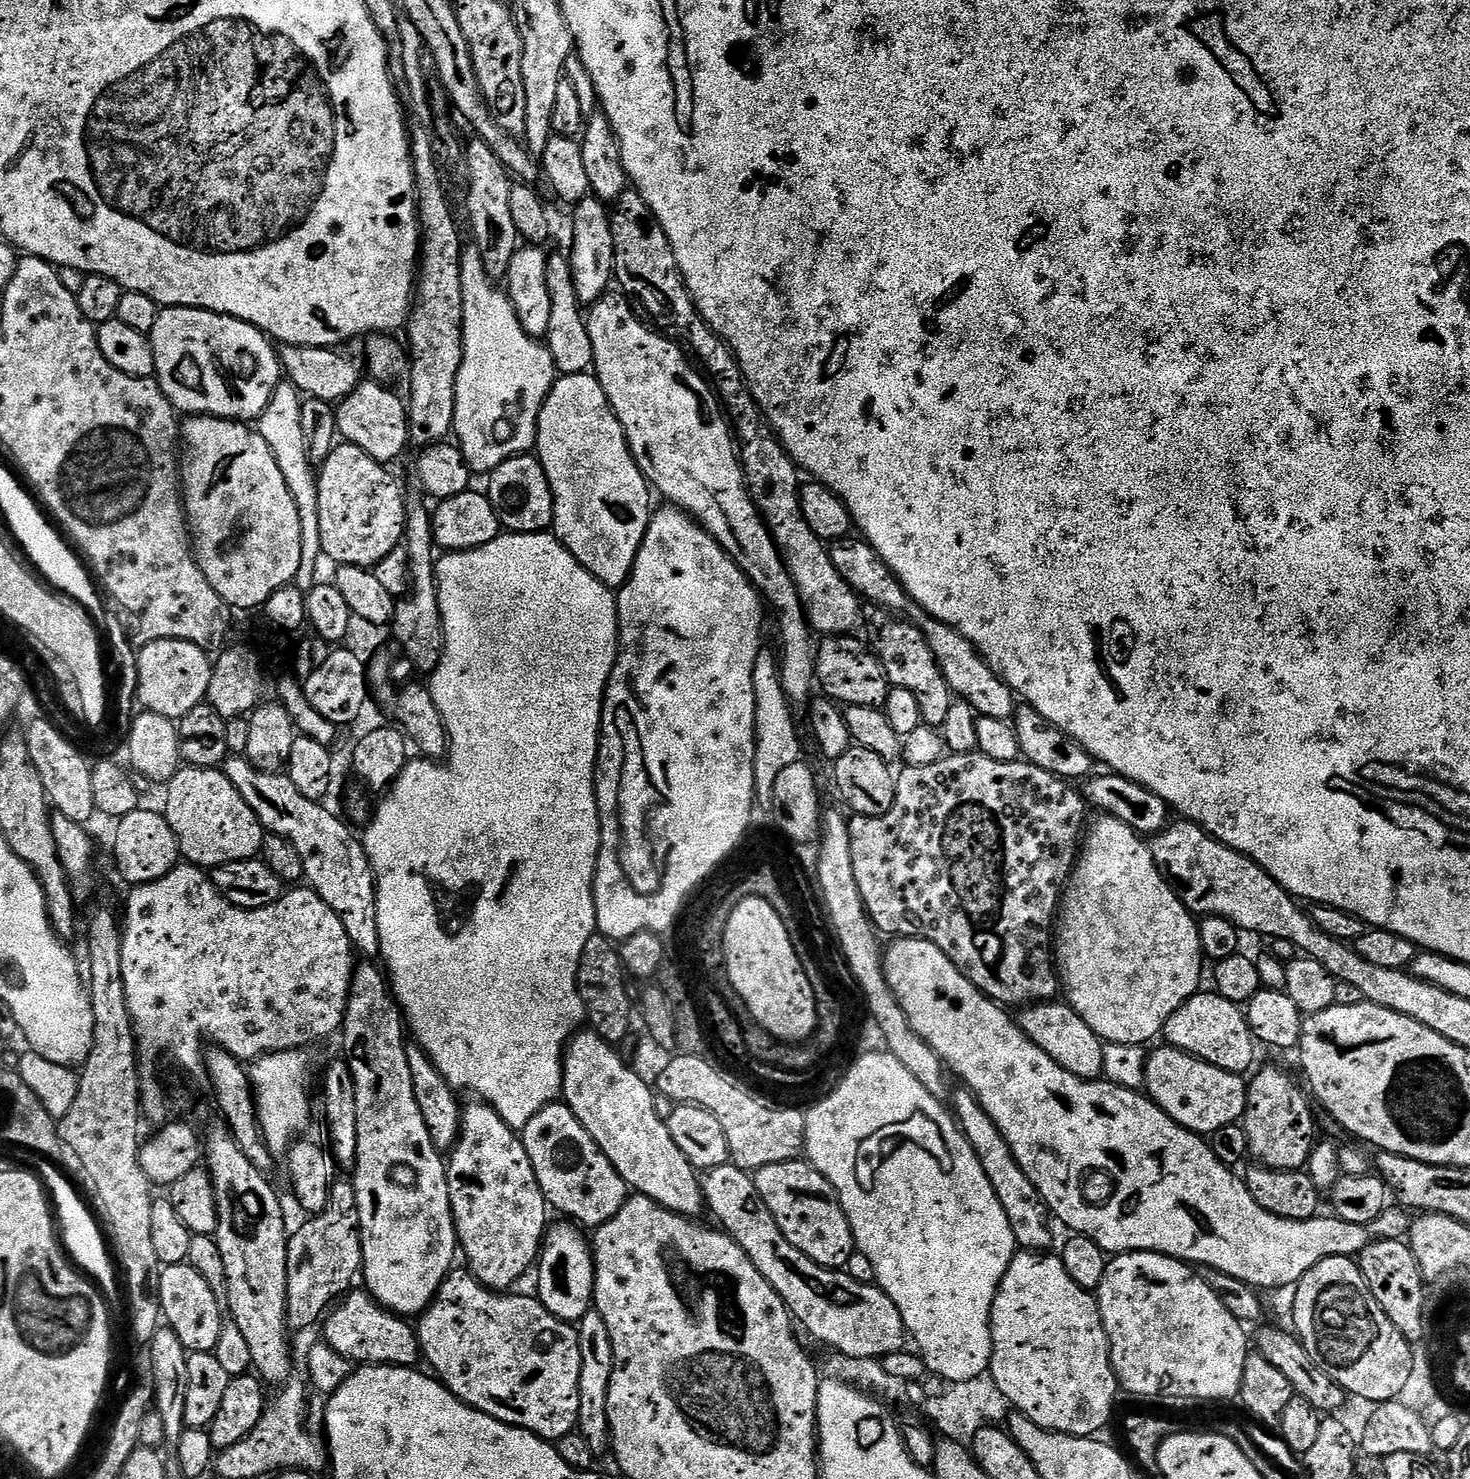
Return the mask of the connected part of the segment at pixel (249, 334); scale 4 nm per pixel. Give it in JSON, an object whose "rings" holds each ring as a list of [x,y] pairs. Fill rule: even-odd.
{"rings":[[[164,308],[156,313],[150,343],[156,363],[155,379],[172,407],[180,414],[256,422],[268,409],[276,386],[282,380],[282,365],[273,341],[254,325],[236,320],[232,316],[207,312],[201,308]]]}

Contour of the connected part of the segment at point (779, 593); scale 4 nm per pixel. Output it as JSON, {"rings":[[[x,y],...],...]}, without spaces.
{"rings":[[[615,291],[601,296],[586,312],[589,338],[593,346],[594,375],[600,381],[602,390],[606,390],[606,398],[616,411],[616,417],[620,419],[628,439],[628,449],[632,451],[632,457],[636,459],[644,479],[668,499],[665,501],[669,505],[687,512],[717,540],[721,548],[731,553],[748,572],[749,579],[756,585],[761,597],[780,611],[780,640],[784,643],[784,661],[780,664],[779,679],[789,705],[796,710],[804,708],[814,698],[812,680],[814,684],[816,648],[808,645],[808,639],[814,636],[814,632],[808,622],[805,601],[796,589],[794,578],[784,565],[784,558],[772,541],[772,535],[768,533],[764,517],[757,512],[756,505],[746,491],[746,481],[742,465],[734,451],[734,436],[730,431],[729,421],[709,381],[699,371],[696,373],[688,365],[687,358],[680,353],[683,352],[681,345],[661,336],[639,315],[636,317],[631,306],[623,300],[625,297]]]}

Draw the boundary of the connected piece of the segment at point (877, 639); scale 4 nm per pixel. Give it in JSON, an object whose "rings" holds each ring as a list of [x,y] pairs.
{"rings":[[[876,608],[876,609],[873,609],[872,611],[874,612],[871,614],[869,620],[868,620],[868,617],[866,620],[867,624],[869,622],[869,624],[871,625],[870,630],[868,632],[869,637],[867,636],[868,644],[869,644],[869,647],[871,648],[871,651],[873,652],[873,655],[876,656],[876,658],[880,661],[880,664],[883,666],[883,670],[887,674],[889,685],[895,688],[908,689],[915,694],[915,697],[917,699],[918,709],[919,709],[919,715],[922,717],[923,723],[925,725],[943,726],[944,723],[946,722],[947,714],[950,713],[950,708],[952,704],[954,703],[954,700],[952,697],[952,691],[950,687],[948,686],[948,684],[945,682],[944,673],[940,670],[939,665],[937,664],[936,660],[933,658],[933,652],[930,650],[929,644],[926,642],[924,638],[923,629],[919,625],[916,625],[915,623],[912,623],[911,621],[906,620],[906,621],[900,622],[899,617],[894,615],[893,613],[888,612],[887,609]]]}

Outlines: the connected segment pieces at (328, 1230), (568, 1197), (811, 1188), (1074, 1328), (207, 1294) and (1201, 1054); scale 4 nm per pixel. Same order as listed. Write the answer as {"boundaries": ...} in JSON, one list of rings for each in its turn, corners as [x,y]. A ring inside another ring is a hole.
{"boundaries":[[[[333,1183],[330,1191],[333,1203],[319,1215],[309,1217],[296,1232],[289,1235],[287,1246],[287,1318],[291,1329],[304,1330],[315,1324],[323,1314],[328,1300],[345,1295],[351,1282],[363,1269],[360,1215],[355,1185]]],[[[547,1104],[521,1129],[520,1137],[549,1207],[568,1215],[565,1217],[583,1227],[590,1226],[589,1228],[600,1227],[620,1212],[630,1190],[606,1158],[606,1154],[600,1152],[594,1138],[590,1138],[582,1122],[574,1118],[567,1104]]],[[[803,1159],[787,1160],[755,1169],[758,1194],[770,1210],[774,1222],[787,1240],[802,1254],[809,1256],[821,1268],[840,1270],[857,1251],[852,1227],[839,1199],[834,1195],[828,1179]]],[[[1032,1250],[1017,1251],[1012,1258],[1012,1264],[1002,1278],[1000,1288],[996,1291],[996,1297],[992,1303],[992,1362],[990,1375],[998,1389],[1007,1398],[1009,1405],[1026,1418],[1030,1418],[1030,1422],[1034,1422],[1039,1428],[1045,1428],[1048,1432],[1061,1432],[1071,1436],[1095,1437],[1111,1422],[1112,1411],[1116,1408],[1116,1392],[1118,1393],[1116,1372],[1112,1369],[1112,1349],[1108,1347],[1109,1329],[1104,1328],[1104,1316],[1100,1313],[1100,1304],[1092,1297],[1095,1295],[1089,1289],[1078,1286],[1078,1282],[1074,1282],[1074,1278],[1070,1278],[1064,1261],[1059,1255],[1048,1255],[1052,1254],[1037,1254]]],[[[187,1262],[161,1267],[158,1278],[159,1274],[158,1303],[167,1327],[171,1328],[174,1334],[178,1334],[182,1346],[188,1352],[212,1352],[226,1323],[222,1315],[221,1297],[220,1300],[216,1297],[217,1289],[208,1284],[204,1275]]],[[[1201,990],[1190,997],[1168,1019],[1162,1036],[1168,1039],[1165,1041],[1171,1047],[1188,1052],[1227,1072],[1247,1073],[1247,1068],[1256,1060],[1258,1041],[1252,1034],[1252,1027],[1248,1025],[1245,1009],[1212,990]]]]}

